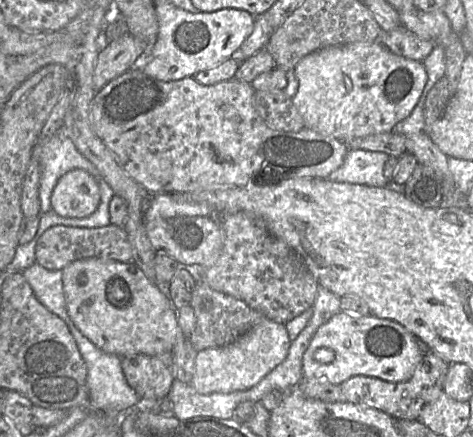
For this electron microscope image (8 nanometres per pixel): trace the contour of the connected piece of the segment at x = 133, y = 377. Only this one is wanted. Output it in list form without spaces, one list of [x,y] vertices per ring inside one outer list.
[[[136,354],[120,358],[124,377],[141,401],[161,401],[167,396],[174,380],[170,354]]]

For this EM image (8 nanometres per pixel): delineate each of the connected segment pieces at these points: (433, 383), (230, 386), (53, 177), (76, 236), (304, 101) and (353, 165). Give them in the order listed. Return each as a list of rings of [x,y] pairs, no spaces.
[[[424,350],[423,358],[410,379],[404,382],[387,382],[375,377],[353,376],[339,386],[345,401],[383,411],[395,419],[417,419],[423,407],[443,392],[449,363],[435,352]]]
[[[263,320],[227,346],[197,352],[195,373],[190,386],[203,395],[247,390],[285,359],[290,345],[284,324]]]
[[[63,130],[57,131],[47,142],[39,141],[39,201],[40,212],[52,210],[51,195],[58,180],[67,172],[81,169],[94,179],[104,179],[96,167],[75,147]]]
[[[109,224],[99,228],[79,228],[56,225],[48,228],[35,247],[36,263],[47,270],[62,270],[74,261],[99,258],[121,263],[132,262],[132,248],[125,231]]]
[[[378,42],[324,47],[301,58],[293,69],[298,87],[292,103],[305,127],[339,141],[391,132],[398,122],[409,116],[427,81],[422,62],[397,56]]]
[[[349,150],[342,165],[327,179],[338,183],[385,187],[389,181],[383,175],[388,155],[379,151]]]

